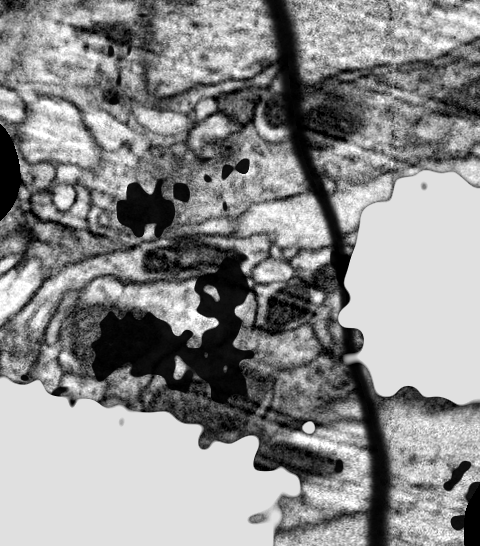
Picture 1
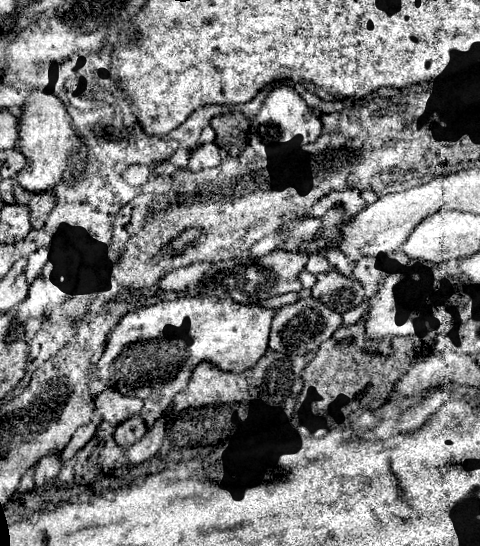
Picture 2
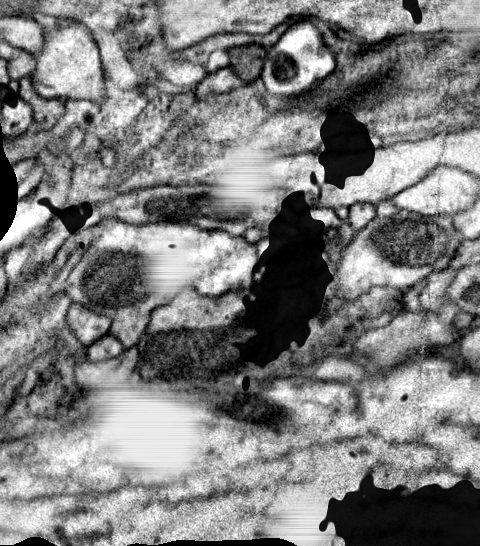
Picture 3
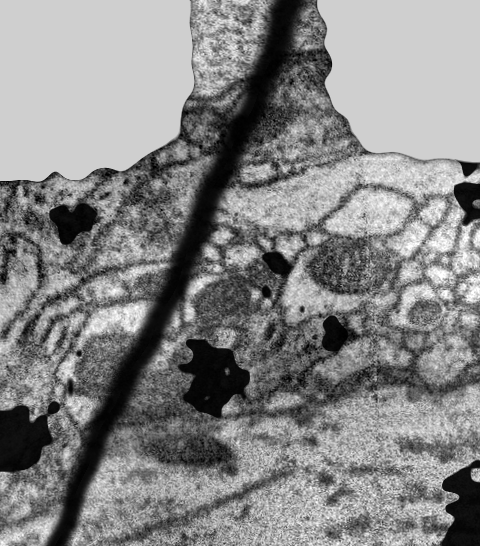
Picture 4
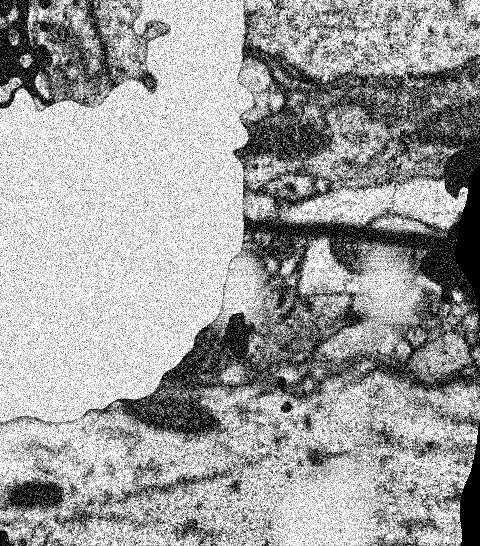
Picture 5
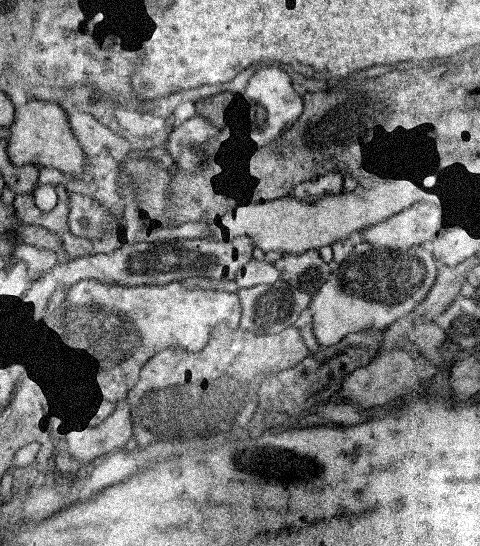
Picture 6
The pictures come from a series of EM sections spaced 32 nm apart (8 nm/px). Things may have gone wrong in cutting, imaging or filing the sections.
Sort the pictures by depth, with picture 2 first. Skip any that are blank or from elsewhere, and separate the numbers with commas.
2, 5, 4, 3, 1, 6

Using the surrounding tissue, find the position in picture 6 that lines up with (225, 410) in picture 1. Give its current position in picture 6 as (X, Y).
(210, 413)

